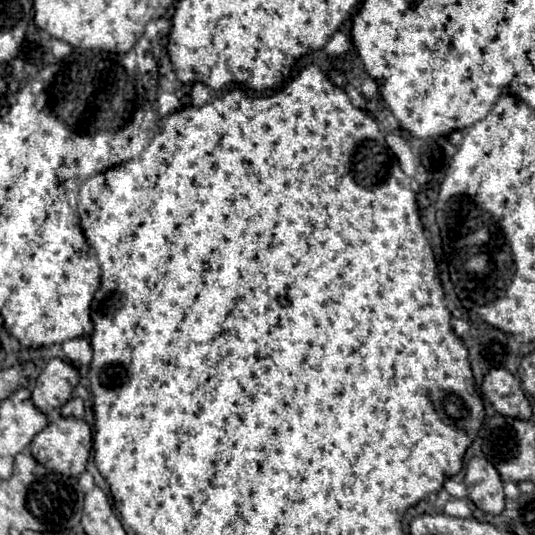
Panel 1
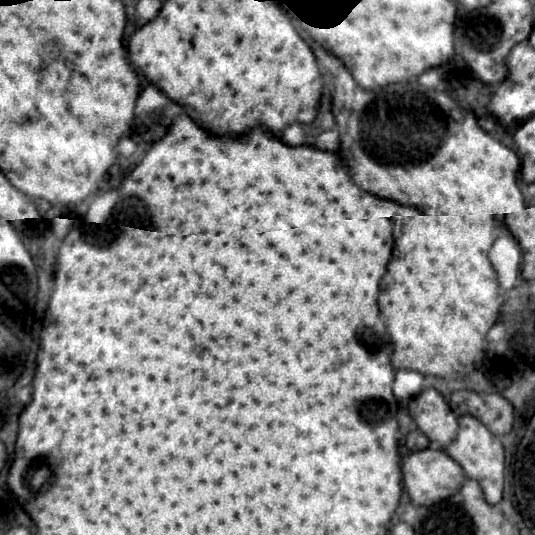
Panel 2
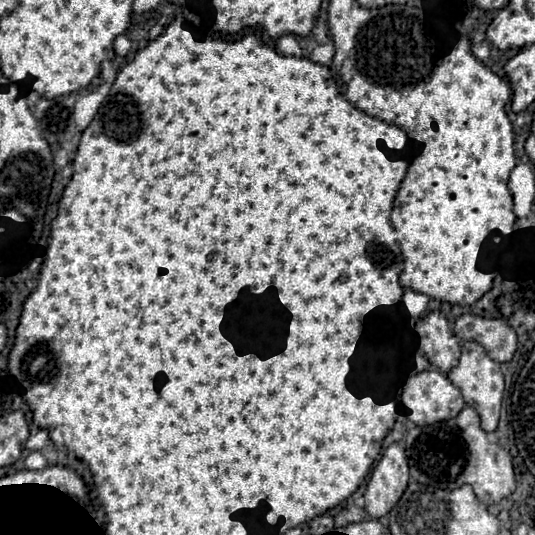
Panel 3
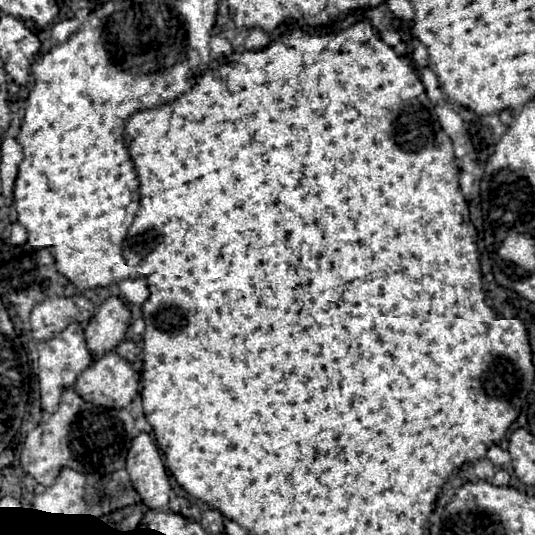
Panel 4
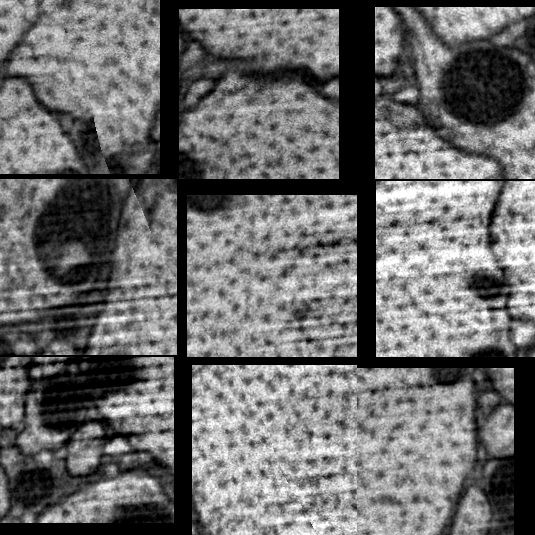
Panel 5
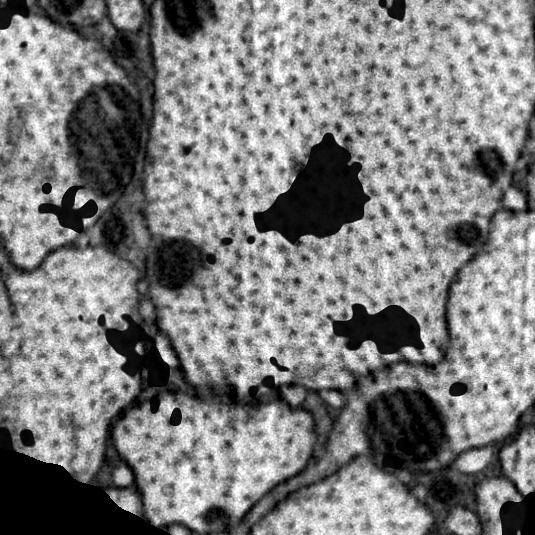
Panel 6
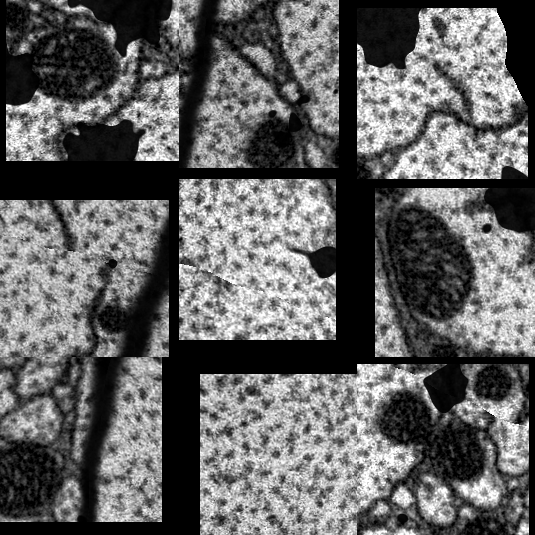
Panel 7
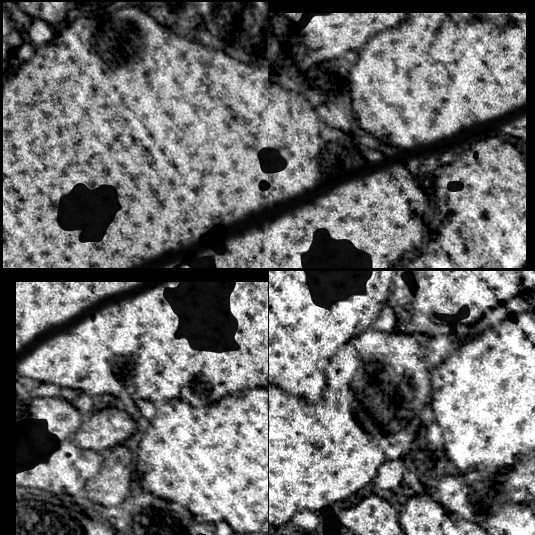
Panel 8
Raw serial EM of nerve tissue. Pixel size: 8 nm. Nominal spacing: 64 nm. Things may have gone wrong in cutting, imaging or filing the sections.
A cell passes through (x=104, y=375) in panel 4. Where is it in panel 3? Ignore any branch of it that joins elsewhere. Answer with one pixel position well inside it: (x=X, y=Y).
(x=428, y=398)

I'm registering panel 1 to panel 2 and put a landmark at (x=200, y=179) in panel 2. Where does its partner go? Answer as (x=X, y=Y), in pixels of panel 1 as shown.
(x=296, y=129)

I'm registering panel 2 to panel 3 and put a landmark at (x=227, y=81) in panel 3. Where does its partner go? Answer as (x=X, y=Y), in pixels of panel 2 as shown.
(x=237, y=175)

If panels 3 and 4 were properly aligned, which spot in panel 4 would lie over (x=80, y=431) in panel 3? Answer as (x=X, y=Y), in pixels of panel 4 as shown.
(x=459, y=444)

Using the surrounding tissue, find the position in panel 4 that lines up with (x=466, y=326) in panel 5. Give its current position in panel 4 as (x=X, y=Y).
(x=189, y=284)

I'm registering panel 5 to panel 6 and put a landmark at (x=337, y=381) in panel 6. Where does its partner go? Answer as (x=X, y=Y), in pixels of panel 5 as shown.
(x=408, y=113)

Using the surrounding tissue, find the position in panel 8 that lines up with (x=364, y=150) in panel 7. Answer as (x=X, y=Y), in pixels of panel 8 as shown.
(x=361, y=79)

